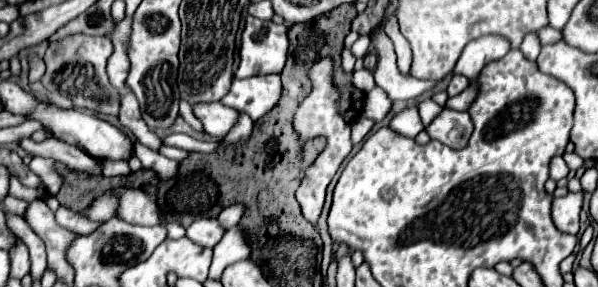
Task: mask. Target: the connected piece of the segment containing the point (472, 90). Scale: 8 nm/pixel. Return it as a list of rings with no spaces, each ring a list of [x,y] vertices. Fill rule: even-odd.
[[[472,83],[472,85],[470,85],[466,91],[462,91],[460,95],[450,97],[450,99],[448,99],[448,107],[450,107],[450,109],[468,111],[470,105],[472,105],[472,101],[476,99],[476,95],[478,95],[478,83]]]

